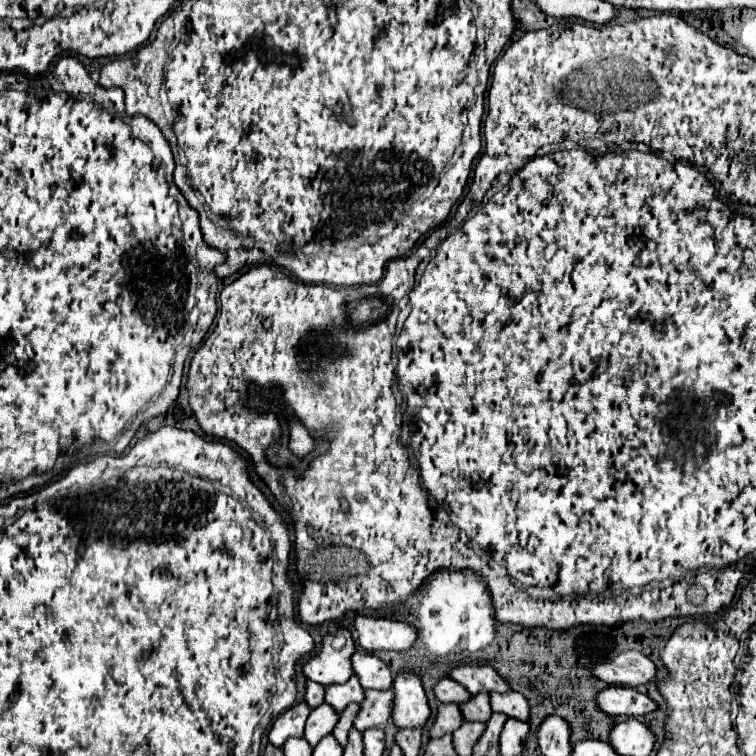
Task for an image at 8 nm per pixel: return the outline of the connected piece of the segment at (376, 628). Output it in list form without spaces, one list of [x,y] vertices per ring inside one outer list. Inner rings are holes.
[[[355,616],[353,622],[357,634],[359,634],[359,644],[367,652],[377,652],[377,650],[407,650],[415,640],[417,632],[413,626],[395,622],[395,620],[385,620],[385,618],[369,618],[369,616]]]

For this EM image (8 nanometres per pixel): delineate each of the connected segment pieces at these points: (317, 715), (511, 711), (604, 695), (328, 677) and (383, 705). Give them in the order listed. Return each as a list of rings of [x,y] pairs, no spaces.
[[[321,704],[319,708],[315,708],[315,710],[309,712],[303,738],[311,746],[315,746],[323,736],[327,736],[327,734],[333,732],[335,720],[337,720],[337,712],[329,704]]]
[[[491,692],[489,698],[493,712],[501,712],[509,718],[517,718],[523,722],[529,720],[529,704],[519,692],[503,692],[503,694]]]
[[[607,686],[595,696],[595,704],[609,716],[641,716],[655,710],[651,698],[627,686]]]
[[[333,634],[323,636],[323,646],[303,664],[305,678],[329,686],[329,684],[343,684],[347,678],[353,676],[351,670],[351,656],[355,652],[353,640],[347,634],[347,640],[341,648],[333,648]]]
[[[365,690],[365,698],[359,704],[359,712],[353,720],[353,728],[359,732],[367,728],[383,728],[387,722],[391,722],[391,706],[391,690]]]

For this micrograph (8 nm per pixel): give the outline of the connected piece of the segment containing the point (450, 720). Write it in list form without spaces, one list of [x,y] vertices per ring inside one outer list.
[[[439,704],[429,734],[431,734],[431,738],[451,734],[461,726],[461,722],[463,722],[463,716],[461,716],[457,704]]]

